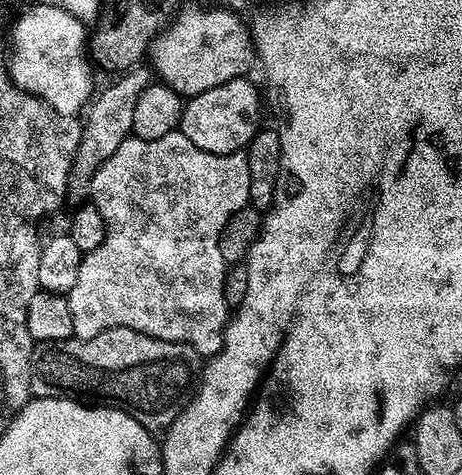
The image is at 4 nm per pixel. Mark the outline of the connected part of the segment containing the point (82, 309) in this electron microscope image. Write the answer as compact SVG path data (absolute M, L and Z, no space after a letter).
M180 129L173 130L167 136L159 136L159 140L143 140L130 136L123 144L119 144L119 148L115 148L115 156L111 156L107 161L101 163L101 167L93 173L93 178L89 182L87 194L91 199L91 205L97 209L99 216L103 216L105 239L99 244L99 248L88 251L82 257L79 264L79 276L76 277L75 284L69 289L67 295L71 304L74 335L78 338L90 338L100 330L126 326L143 332L147 336L155 336L159 340L182 342L195 348L203 356L218 354L223 348L225 325L228 324L231 317L231 305L229 306L229 298L225 295L227 265L222 253L219 252L219 236L229 218L240 209L250 205L250 184L251 178L244 153L212 154L203 152L203 148L195 148L195 144L191 144L191 140L187 140L187 136L181 133Z

